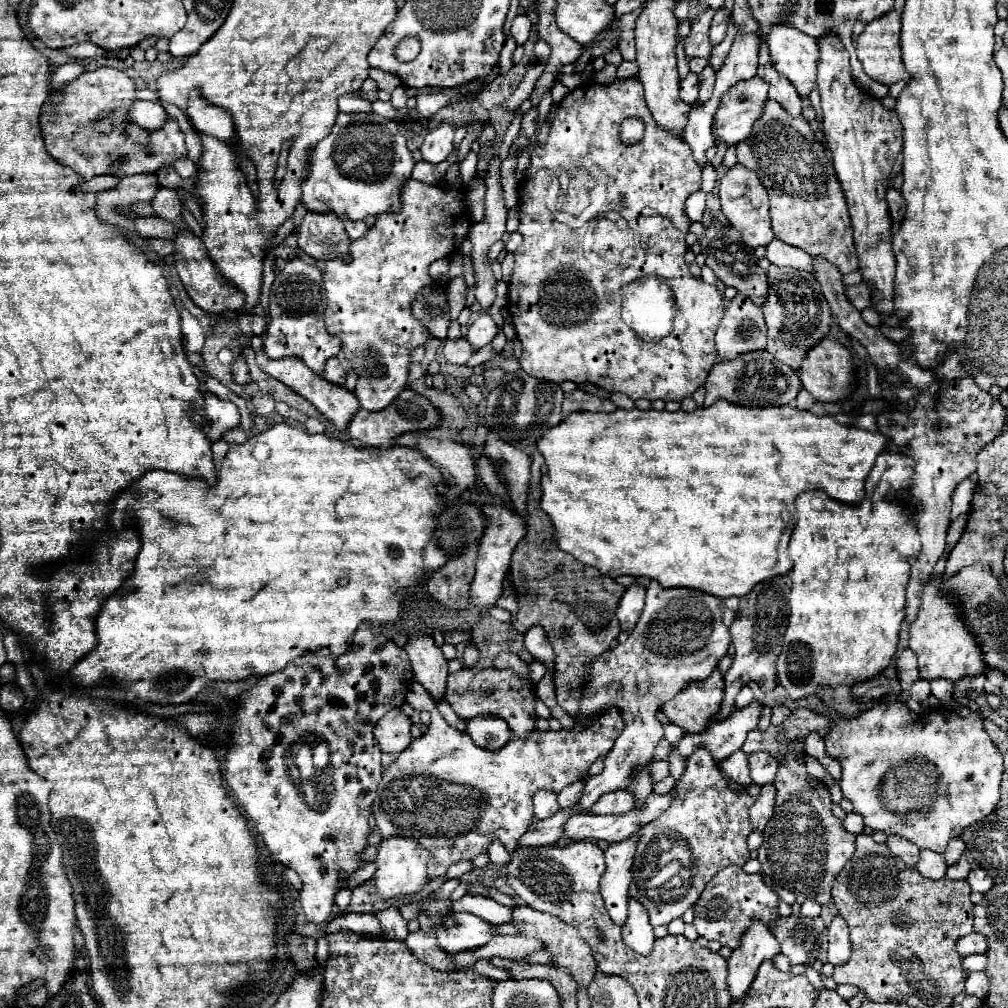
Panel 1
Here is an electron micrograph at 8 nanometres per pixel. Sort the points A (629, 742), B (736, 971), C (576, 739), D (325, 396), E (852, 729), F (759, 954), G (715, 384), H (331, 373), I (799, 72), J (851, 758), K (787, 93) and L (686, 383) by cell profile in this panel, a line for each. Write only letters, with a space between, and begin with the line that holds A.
A
B F
C
D
E J
G
H
I
K
L

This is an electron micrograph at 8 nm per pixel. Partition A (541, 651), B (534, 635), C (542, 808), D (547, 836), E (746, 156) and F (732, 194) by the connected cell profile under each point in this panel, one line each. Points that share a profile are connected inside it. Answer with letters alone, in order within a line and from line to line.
A B
C
D
E
F

